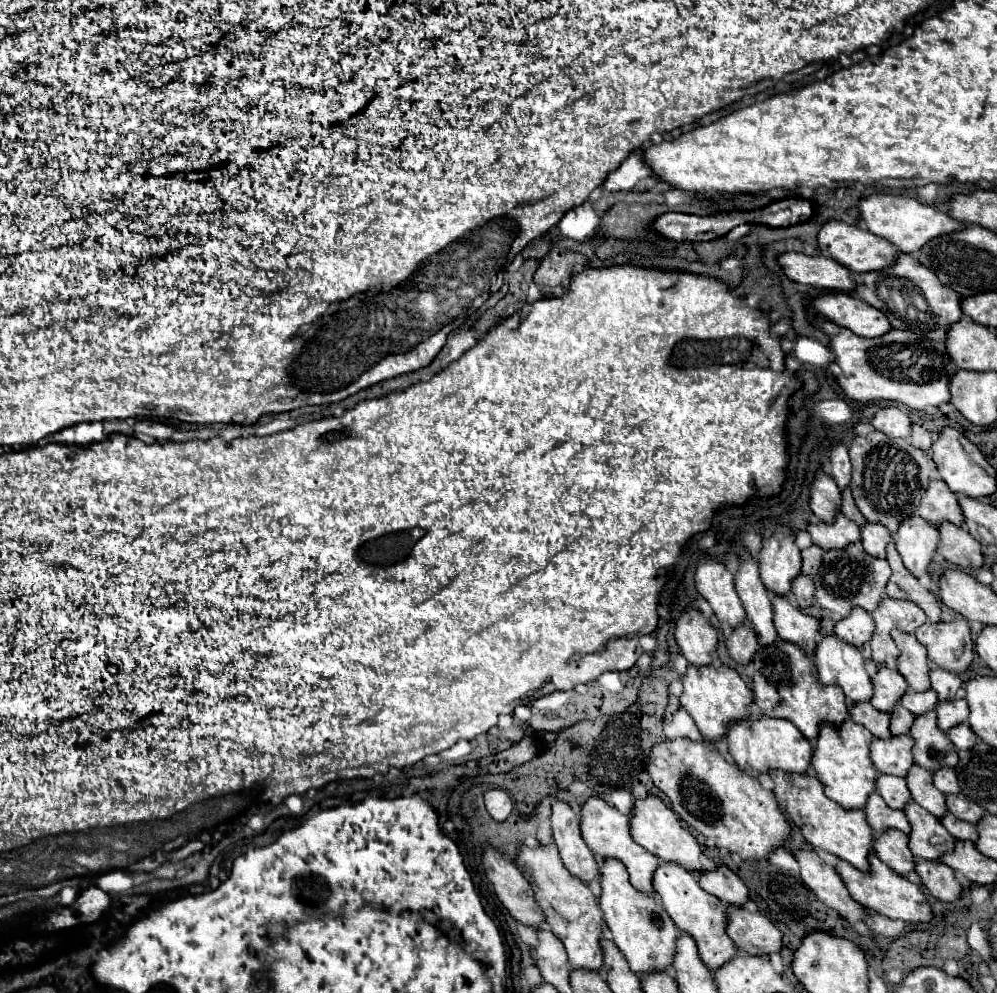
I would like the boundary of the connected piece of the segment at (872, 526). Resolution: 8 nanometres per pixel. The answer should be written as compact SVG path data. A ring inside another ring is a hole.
M867 521L861 527L861 541L863 541L863 547L869 555L885 559L885 545L891 541L891 533L881 523Z

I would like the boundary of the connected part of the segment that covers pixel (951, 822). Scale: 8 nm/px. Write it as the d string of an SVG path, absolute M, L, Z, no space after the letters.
M945 813L941 819L941 825L957 839L969 839L969 841L977 841L977 833L975 833L975 825L961 821L957 817L953 817L951 813Z

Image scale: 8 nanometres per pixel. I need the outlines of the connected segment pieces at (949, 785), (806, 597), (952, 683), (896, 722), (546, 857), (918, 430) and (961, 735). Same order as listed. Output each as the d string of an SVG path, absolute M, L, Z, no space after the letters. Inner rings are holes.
M941 767L937 771L933 771L933 785L941 791L941 793L959 793L959 785L957 785L957 775L953 769Z
M799 575L791 581L791 593L797 601L799 607L809 607L813 605L813 593L815 593L815 587L813 587L813 579L809 575Z
M939 667L929 669L929 679L931 679L931 687L939 695L939 701L955 699L957 689L961 687L961 679L957 679L957 675L953 675L945 669L939 669Z
M897 703L895 709L891 711L891 733L893 735L907 733L913 719L915 719L915 715L913 713L907 713L907 709L903 709L903 705Z
M521 843L517 855L517 867L529 877L535 893L535 901L545 915L547 927L563 941L565 951L569 955L569 963L575 969L601 969L603 965L603 953L599 947L601 921L603 921L601 909L589 887L563 867L557 853L557 845L547 843L547 845L529 847Z
M911 425L911 445L915 445L917 449L921 449L921 451L929 451L931 449L931 443L933 443L933 435L927 431L927 429L923 429L921 425Z
M961 723L961 725L955 725L947 731L947 737L951 739L951 743L959 749L971 749L971 745L975 745L977 737L975 733L971 733L969 725L967 723Z

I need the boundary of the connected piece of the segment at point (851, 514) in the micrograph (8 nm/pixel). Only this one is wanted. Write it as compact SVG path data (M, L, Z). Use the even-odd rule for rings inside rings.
M849 487L841 491L841 513L845 517L849 517L851 521L855 521L857 525L863 525L863 521L865 521L865 517L861 515L861 511L857 509L857 505L853 501L853 495L851 495L851 489Z

